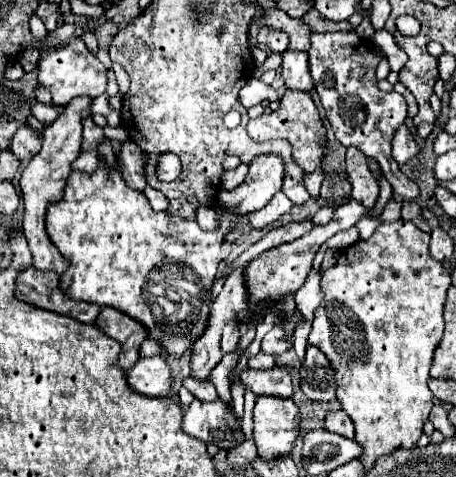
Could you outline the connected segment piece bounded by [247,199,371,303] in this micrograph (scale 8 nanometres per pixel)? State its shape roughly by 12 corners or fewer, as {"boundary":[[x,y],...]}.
{"boundary":[[357,199],[327,225],[247,265],[249,303],[297,291],[319,247],[371,209]]}

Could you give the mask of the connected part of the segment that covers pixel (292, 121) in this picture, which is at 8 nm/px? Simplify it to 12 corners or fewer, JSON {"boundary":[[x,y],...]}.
{"boundary":[[285,89],[281,107],[249,119],[255,141],[287,139],[311,173],[325,127],[311,93]]}

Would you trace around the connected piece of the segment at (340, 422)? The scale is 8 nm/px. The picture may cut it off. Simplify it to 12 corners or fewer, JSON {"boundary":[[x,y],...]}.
{"boundary":[[345,411],[329,413],[325,429],[355,439],[353,421]]}

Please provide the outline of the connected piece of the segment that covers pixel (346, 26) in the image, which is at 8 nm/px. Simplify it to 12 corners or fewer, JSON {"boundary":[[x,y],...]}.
{"boundary":[[317,9],[303,15],[311,31],[353,31],[349,21],[329,21]]}

